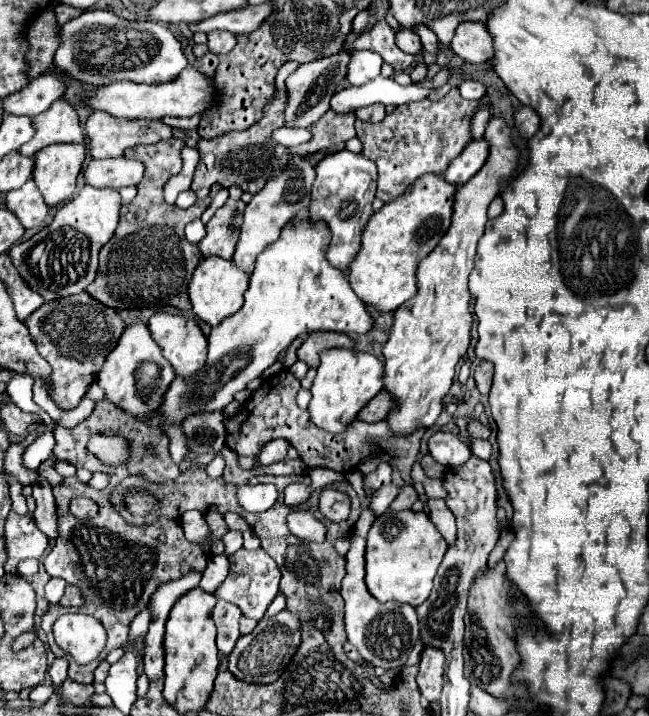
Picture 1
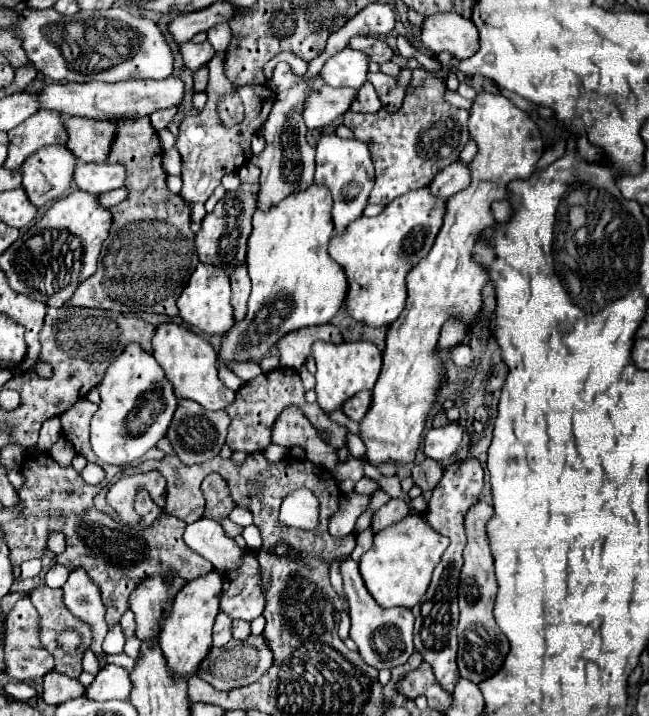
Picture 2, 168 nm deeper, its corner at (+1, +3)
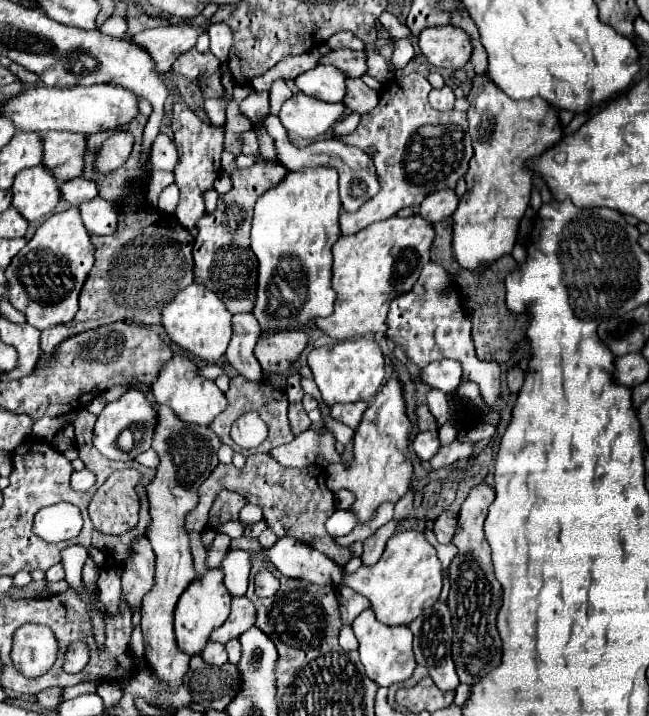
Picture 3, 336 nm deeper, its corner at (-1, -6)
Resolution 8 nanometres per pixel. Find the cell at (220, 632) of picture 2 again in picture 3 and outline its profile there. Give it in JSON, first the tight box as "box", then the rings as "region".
{"box":[203,641,227,665],"region":[[[209,641],[205,651],[203,651],[203,659],[211,665],[223,665],[227,661],[227,651],[225,651],[225,645],[223,643],[215,643],[215,641]]]}

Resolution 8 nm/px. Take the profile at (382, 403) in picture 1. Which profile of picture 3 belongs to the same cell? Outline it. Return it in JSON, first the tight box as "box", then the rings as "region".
{"box":[331,401,367,429],"region":[[[357,401],[355,405],[333,405],[331,407],[331,415],[333,415],[335,421],[345,423],[351,429],[357,429],[365,409],[367,409],[367,401]]]}

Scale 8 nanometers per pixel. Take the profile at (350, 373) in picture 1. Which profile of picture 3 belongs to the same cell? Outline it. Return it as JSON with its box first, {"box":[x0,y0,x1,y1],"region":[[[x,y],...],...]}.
{"box":[307,335,385,405],"region":[[[373,335],[357,337],[353,341],[341,341],[333,345],[325,345],[313,349],[307,357],[309,367],[313,371],[313,379],[321,391],[323,403],[337,405],[337,403],[353,403],[353,401],[367,401],[371,399],[383,383],[385,377],[385,361],[379,345],[373,341]]]}

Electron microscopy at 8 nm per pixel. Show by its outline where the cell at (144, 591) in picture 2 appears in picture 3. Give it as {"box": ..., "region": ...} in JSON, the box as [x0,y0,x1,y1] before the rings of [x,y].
{"box":[121,539,155,611],"region":[[[139,539],[137,545],[133,547],[133,557],[127,561],[121,573],[121,583],[123,583],[123,597],[131,611],[139,611],[141,599],[147,591],[153,587],[153,563],[155,555],[147,539]]]}

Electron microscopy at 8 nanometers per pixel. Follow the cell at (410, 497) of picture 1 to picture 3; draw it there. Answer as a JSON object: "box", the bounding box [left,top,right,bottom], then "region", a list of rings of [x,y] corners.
{"box":[361,521,397,563],"region":[[[389,521],[383,527],[379,527],[371,537],[365,539],[365,551],[361,555],[363,563],[375,563],[381,557],[385,543],[395,533],[395,529],[397,529],[397,521]]]}

